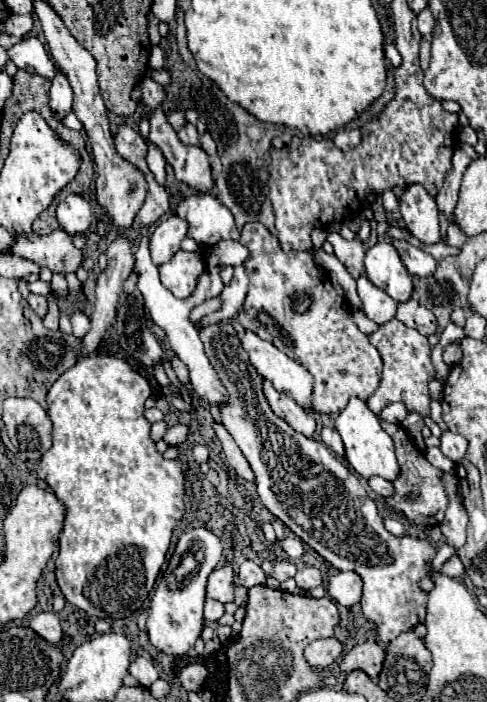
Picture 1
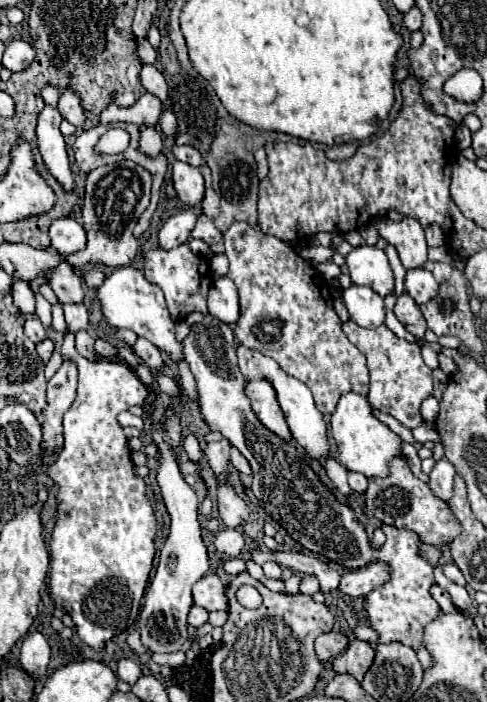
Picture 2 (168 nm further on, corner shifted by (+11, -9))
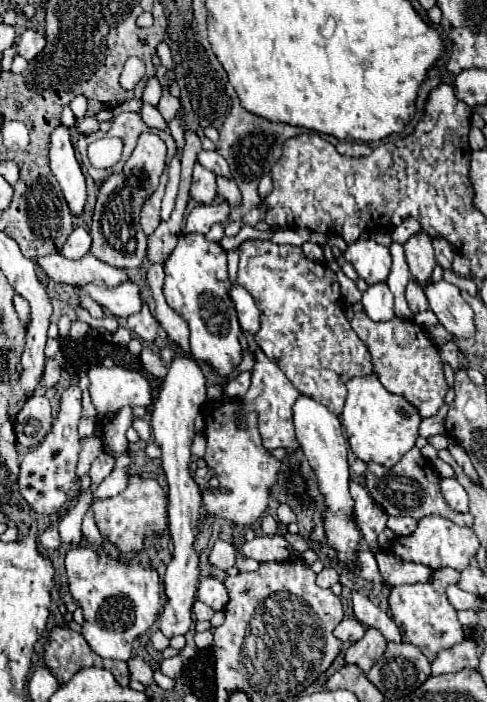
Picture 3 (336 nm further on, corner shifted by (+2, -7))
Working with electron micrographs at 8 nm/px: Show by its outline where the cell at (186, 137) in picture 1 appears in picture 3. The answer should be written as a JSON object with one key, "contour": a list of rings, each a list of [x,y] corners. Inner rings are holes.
{"contour":[[[202,150],[202,152],[198,154],[198,162],[200,162],[206,170],[212,170],[214,174],[230,176],[228,164],[226,164],[226,160],[224,160],[218,152],[206,152],[206,150]]]}

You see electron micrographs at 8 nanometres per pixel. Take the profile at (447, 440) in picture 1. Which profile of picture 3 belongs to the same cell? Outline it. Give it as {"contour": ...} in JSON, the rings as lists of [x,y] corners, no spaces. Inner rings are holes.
{"contour":[[[442,478],[440,480],[440,490],[442,490],[442,496],[446,498],[446,502],[450,504],[452,510],[468,512],[468,494],[456,478]]]}

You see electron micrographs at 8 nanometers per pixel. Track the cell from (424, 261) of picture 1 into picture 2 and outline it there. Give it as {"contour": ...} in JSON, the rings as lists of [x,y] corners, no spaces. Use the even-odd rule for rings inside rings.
{"contour":[[[415,268],[415,270],[407,270],[405,290],[413,296],[413,300],[417,304],[427,304],[429,300],[433,300],[437,296],[439,284],[435,282],[435,278],[429,270]]]}

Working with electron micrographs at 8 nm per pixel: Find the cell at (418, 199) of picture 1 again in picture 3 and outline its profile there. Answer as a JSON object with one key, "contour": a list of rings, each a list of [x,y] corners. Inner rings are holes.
{"contour":[[[422,230],[404,242],[404,252],[406,252],[406,260],[408,260],[408,268],[410,268],[412,276],[420,284],[426,282],[436,266],[432,238]]]}

